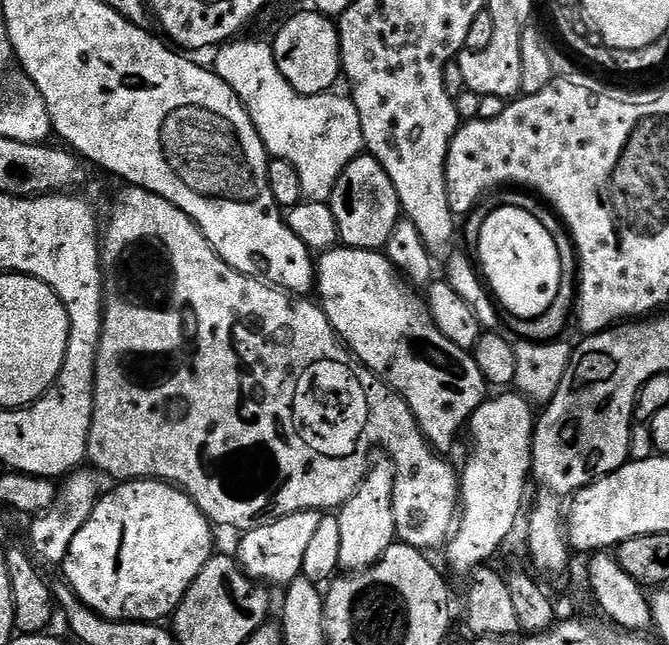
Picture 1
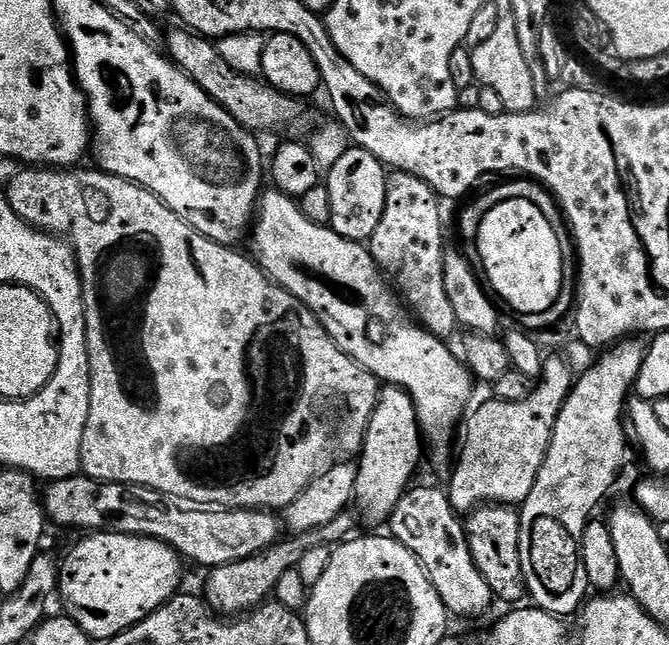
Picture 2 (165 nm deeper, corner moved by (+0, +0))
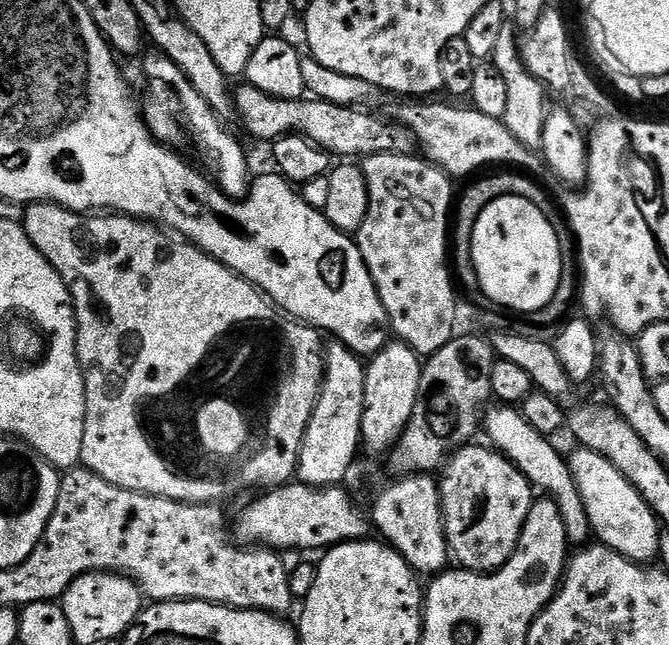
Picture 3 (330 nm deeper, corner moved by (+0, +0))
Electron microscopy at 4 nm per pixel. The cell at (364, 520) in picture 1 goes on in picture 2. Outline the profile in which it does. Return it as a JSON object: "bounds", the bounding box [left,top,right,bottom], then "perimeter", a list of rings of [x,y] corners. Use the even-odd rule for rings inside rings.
{"bounds":[354,387,422,529],"perimeter":[[[381,387],[356,464],[354,508],[359,519],[372,527],[369,529],[379,529],[376,528],[379,524],[387,525],[391,521],[393,510],[413,483],[412,474],[420,462],[420,444],[422,433],[412,399],[401,388]]]}

